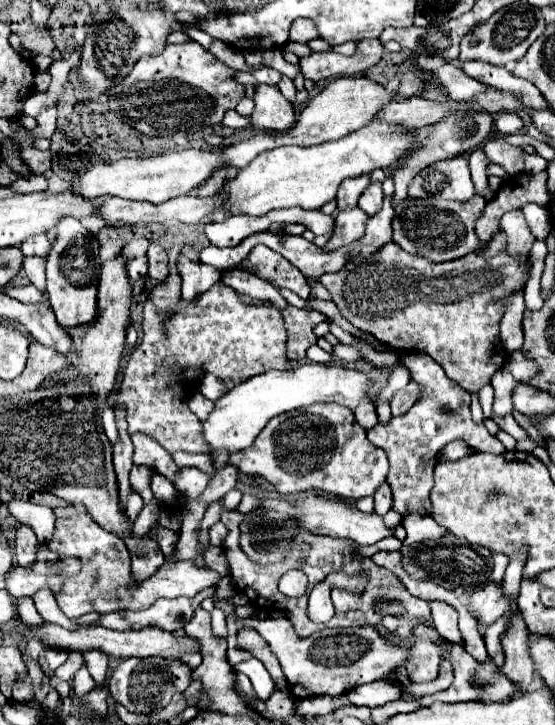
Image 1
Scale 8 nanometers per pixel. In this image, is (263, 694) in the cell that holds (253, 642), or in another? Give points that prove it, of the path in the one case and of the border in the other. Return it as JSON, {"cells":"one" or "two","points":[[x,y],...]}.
{"cells":"two","points":[[250,656],[257,658],[264,664],[275,685],[277,685]]}

